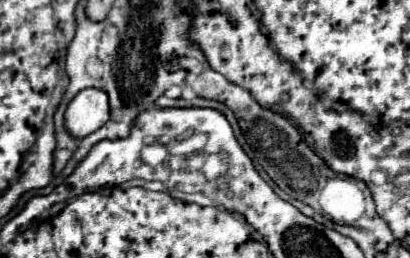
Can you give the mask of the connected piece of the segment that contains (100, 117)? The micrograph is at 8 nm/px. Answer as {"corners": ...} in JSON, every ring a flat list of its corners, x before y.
{"corners":[[83,89,65,111,67,131,83,139,109,121,109,103,101,89]]}

